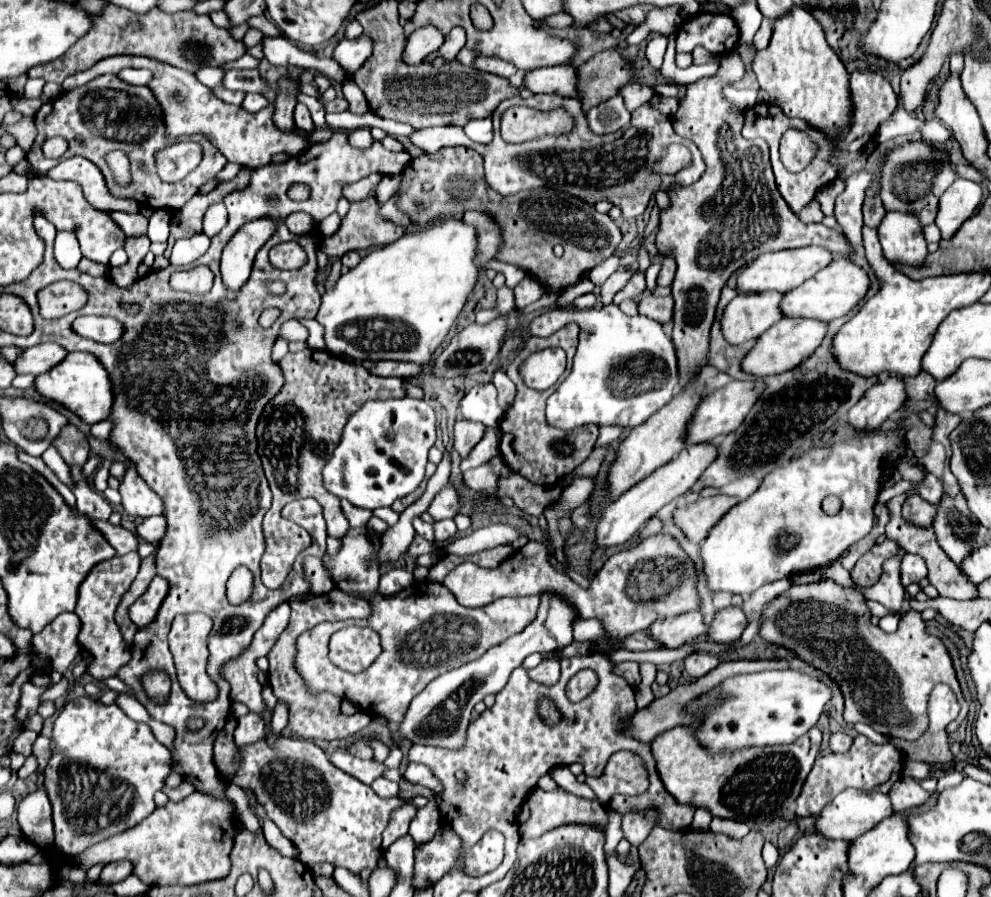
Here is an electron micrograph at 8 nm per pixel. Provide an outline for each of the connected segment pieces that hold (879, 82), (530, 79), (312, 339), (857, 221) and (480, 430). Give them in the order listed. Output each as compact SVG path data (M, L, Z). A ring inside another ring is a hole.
M854 72L850 76L850 90L854 100L854 124L844 148L854 152L874 138L880 124L894 112L896 102L888 80L874 72Z
M568 64L530 70L524 76L524 88L534 94L558 94L576 98L576 70Z
M302 319L300 322L307 327L309 337L307 344L312 350L324 350L324 328L315 319Z
M858 172L852 174L846 182L846 190L836 198L836 210L834 216L838 224L842 226L846 238L850 244L862 252L864 250L864 240L862 240L862 202L864 202L864 192L868 184L872 184L872 174L868 172Z
M460 418L454 424L454 450L460 454L460 458L466 458L482 436L484 436L484 424Z

